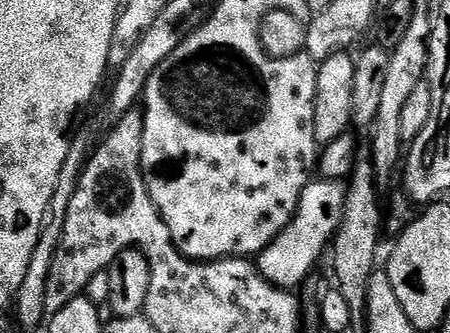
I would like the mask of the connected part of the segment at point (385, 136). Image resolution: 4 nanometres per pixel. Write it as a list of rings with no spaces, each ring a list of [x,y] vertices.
[[[415,17],[410,23],[408,32],[403,38],[397,39],[398,47],[390,54],[387,79],[384,80],[382,99],[380,100],[380,112],[372,130],[374,133],[374,154],[372,161],[374,173],[379,179],[386,180],[394,174],[394,169],[399,169],[404,158],[404,143],[400,136],[400,120],[404,108],[412,92],[416,92],[418,86],[423,85],[426,76],[426,66],[430,62],[430,28],[432,22],[429,17]]]

